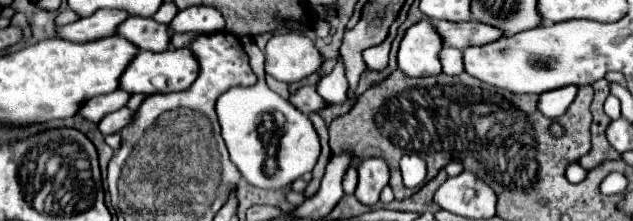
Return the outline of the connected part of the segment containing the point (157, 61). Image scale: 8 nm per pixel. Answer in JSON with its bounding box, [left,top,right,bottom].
[120,48,198,94]

